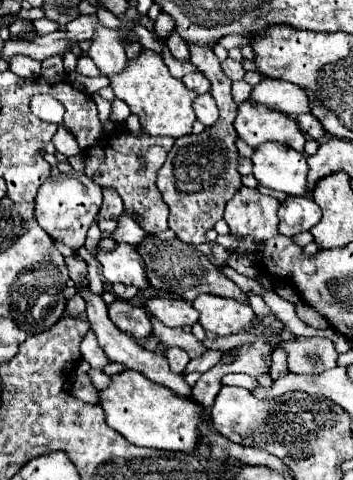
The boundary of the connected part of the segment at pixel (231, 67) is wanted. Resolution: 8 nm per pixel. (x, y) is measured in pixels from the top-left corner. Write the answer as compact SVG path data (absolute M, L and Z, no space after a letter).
M227 58L225 62L221 62L221 68L223 68L223 72L227 74L227 78L229 78L229 80L243 80L245 70L243 70L241 62L235 62L235 60Z

